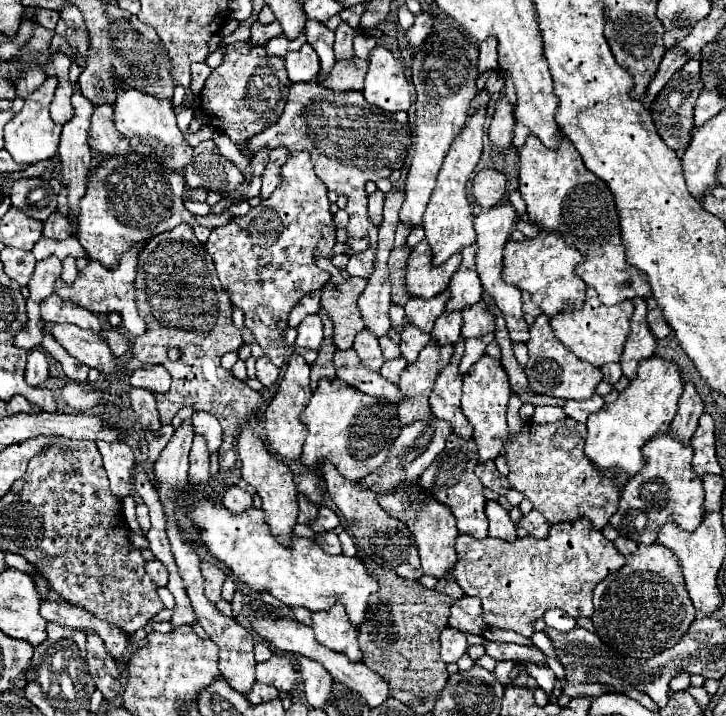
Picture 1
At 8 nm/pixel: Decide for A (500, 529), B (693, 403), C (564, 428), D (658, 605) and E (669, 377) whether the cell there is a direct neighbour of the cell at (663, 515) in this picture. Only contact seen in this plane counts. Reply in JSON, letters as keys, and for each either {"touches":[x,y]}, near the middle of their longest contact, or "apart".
{"A":"apart","B":{"touches":[678,436]},"C":{"touches":[617,507]},"D":{"touches":[637,541]},"E":{"touches":[645,456]}}

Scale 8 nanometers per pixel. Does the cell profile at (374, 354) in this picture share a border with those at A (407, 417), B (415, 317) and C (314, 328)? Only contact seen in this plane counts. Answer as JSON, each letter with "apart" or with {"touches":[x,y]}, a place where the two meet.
{"A":"apart","B":"apart","C":"apart"}

